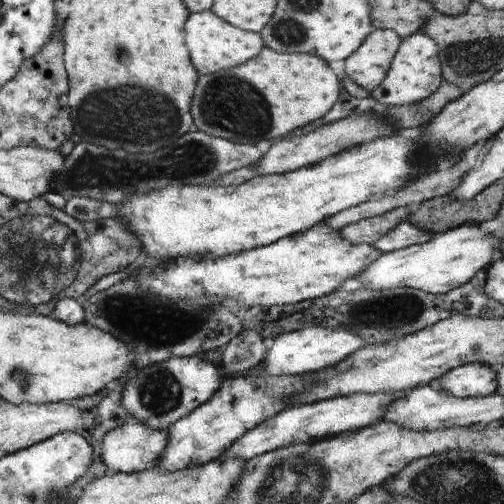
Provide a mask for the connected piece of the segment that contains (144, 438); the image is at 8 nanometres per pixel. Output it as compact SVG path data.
M128 421L112 432L108 432L102 440L102 460L110 470L116 473L133 473L158 467L160 456L168 444L168 430L152 430L139 421Z

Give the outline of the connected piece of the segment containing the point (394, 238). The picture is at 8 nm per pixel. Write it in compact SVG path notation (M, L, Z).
M404 220L394 230L390 230L378 242L371 245L372 248L376 248L382 253L394 252L395 250L404 250L404 248L415 244L424 244L432 240L433 235L432 232L420 230L418 226L412 226L410 222Z

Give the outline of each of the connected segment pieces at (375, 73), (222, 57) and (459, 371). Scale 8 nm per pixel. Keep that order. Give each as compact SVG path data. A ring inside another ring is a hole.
M376 29L370 32L345 60L347 78L369 93L376 90L388 74L389 66L402 39L392 29Z
M211 10L201 13L189 13L185 22L185 44L200 75L216 73L230 69L260 54L264 47L260 33L242 30L216 16Z
M474 363L453 368L435 385L456 398L490 396L498 390L496 370L492 366Z

